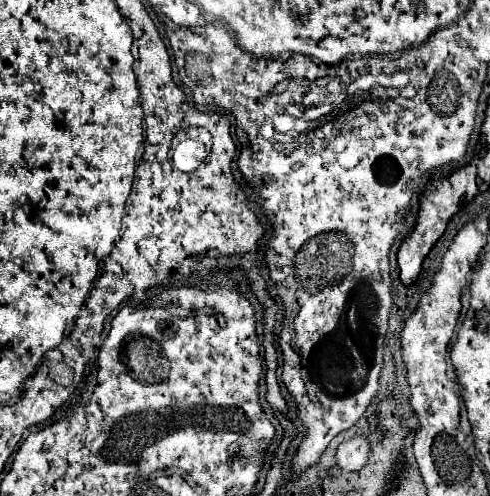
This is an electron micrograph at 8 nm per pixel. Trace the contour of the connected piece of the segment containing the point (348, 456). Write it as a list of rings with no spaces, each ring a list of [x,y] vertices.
[[[355,435],[353,439],[339,445],[337,465],[345,471],[359,471],[359,467],[363,467],[367,461],[367,451],[369,451],[367,437]]]

